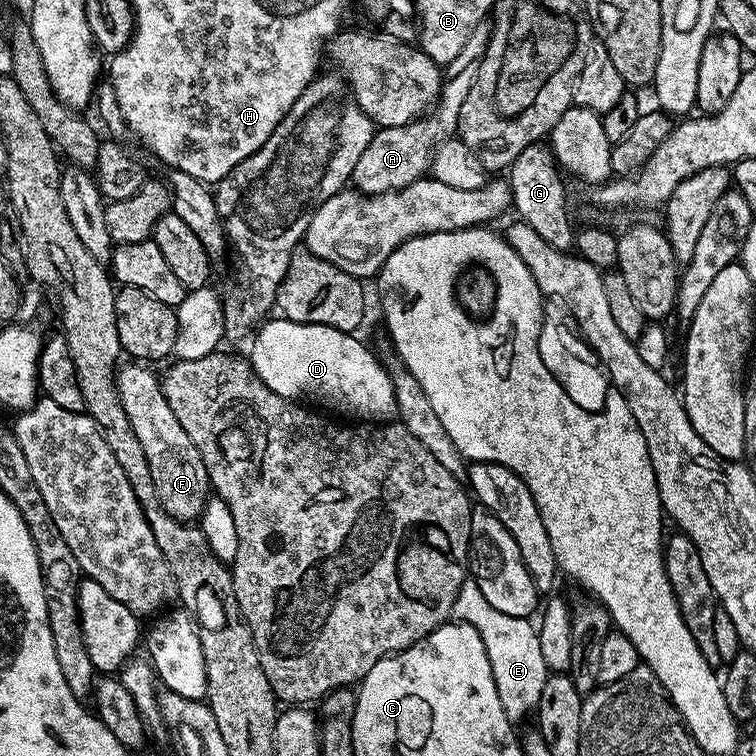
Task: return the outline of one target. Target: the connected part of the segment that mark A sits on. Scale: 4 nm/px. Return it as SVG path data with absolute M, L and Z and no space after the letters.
M482 23L474 30L474 34L470 34L470 38L466 38L466 46L462 46L458 58L454 58L454 62L443 69L440 99L431 111L418 120L411 120L406 126L380 128L373 135L370 146L366 146L362 158L358 158L358 166L354 166L352 171L350 184L355 191L365 196L377 196L410 186L410 182L415 180L425 179L438 146L457 135L462 102L466 102L466 94L470 94L470 86L474 86L478 66L486 54L489 35L489 25Z

